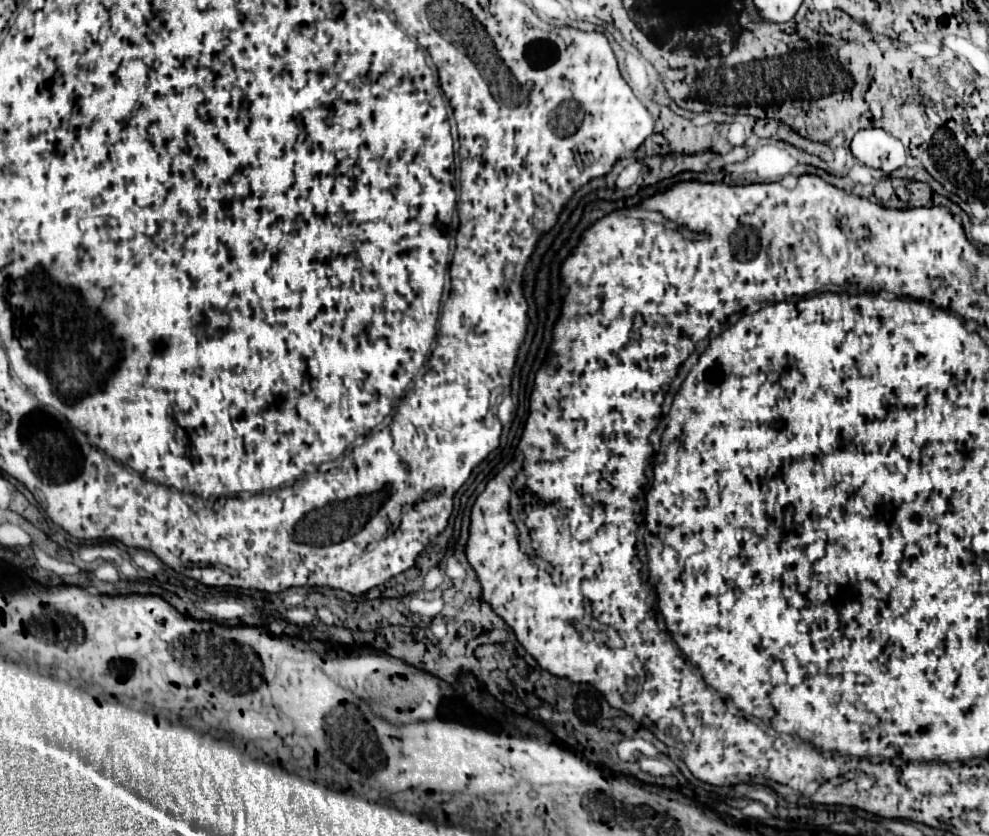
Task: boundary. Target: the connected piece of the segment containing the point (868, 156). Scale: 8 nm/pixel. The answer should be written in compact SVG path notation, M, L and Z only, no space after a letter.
M881 128L859 130L851 140L851 152L861 164L883 170L885 174L905 166L907 156L905 146Z

